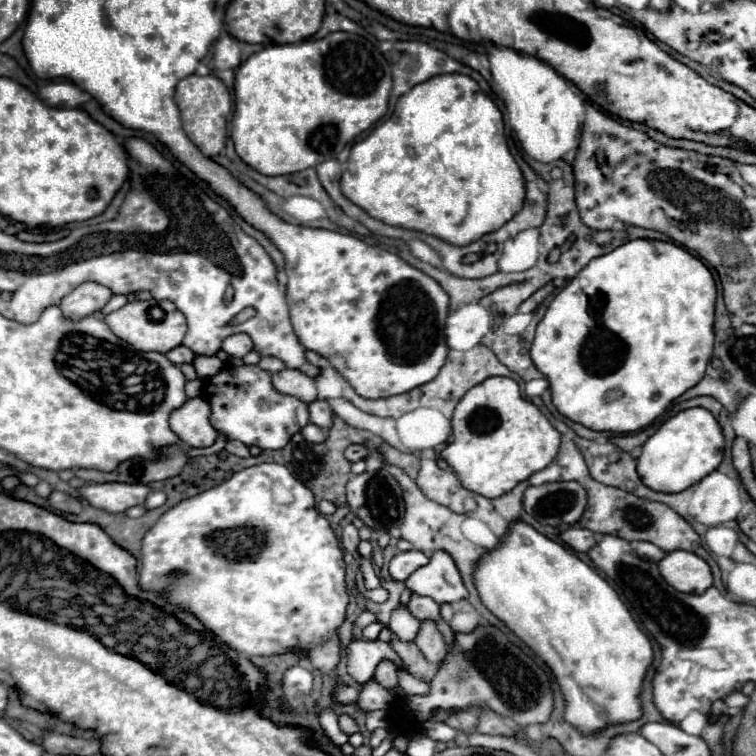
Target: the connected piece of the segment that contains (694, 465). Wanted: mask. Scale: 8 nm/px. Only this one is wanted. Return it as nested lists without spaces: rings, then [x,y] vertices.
[[[685,409],[669,421],[665,421],[655,431],[655,435],[647,439],[637,459],[637,473],[643,485],[647,485],[653,491],[679,493],[719,467],[723,459],[723,445],[725,441],[721,427],[707,409]]]

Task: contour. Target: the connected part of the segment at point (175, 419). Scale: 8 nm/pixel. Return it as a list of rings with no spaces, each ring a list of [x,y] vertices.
[[[203,397],[187,399],[169,417],[171,431],[189,447],[211,447],[217,431],[211,429],[211,405]]]

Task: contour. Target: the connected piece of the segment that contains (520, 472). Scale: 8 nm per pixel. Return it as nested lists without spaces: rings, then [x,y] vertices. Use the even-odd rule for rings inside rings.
[[[489,377],[469,389],[457,403],[451,425],[453,441],[441,451],[441,459],[455,471],[465,489],[483,497],[499,497],[535,471],[545,469],[561,443],[559,431],[521,395],[517,381],[509,377]]]

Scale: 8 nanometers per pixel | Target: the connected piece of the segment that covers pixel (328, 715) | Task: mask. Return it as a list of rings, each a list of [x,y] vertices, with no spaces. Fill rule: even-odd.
[[[329,705],[329,707],[323,707],[321,713],[319,713],[319,721],[321,721],[321,727],[325,731],[325,735],[335,743],[335,745],[343,745],[349,741],[349,735],[345,735],[339,727],[339,715],[335,713],[335,709]]]

